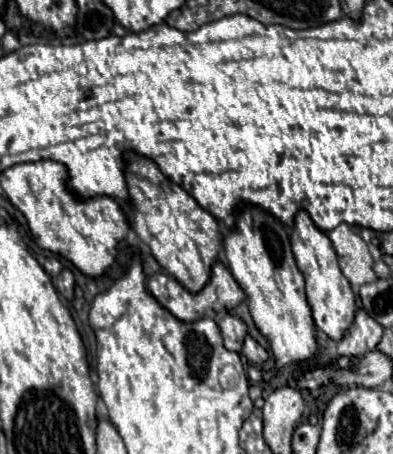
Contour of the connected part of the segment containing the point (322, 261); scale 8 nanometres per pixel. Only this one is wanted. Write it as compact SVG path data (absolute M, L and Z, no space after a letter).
M299 212L295 216L291 246L293 246L297 266L305 276L307 300L309 300L309 306L313 310L313 320L315 320L317 328L323 334L327 334L333 342L343 340L347 330L353 326L355 312L357 312L357 302L355 302L355 294L353 294L351 286L349 286L349 280L345 280L345 276L339 268L339 260L337 260L337 254L333 250L331 240L327 238L325 232L321 232L313 224L313 220L309 218L307 212Z

